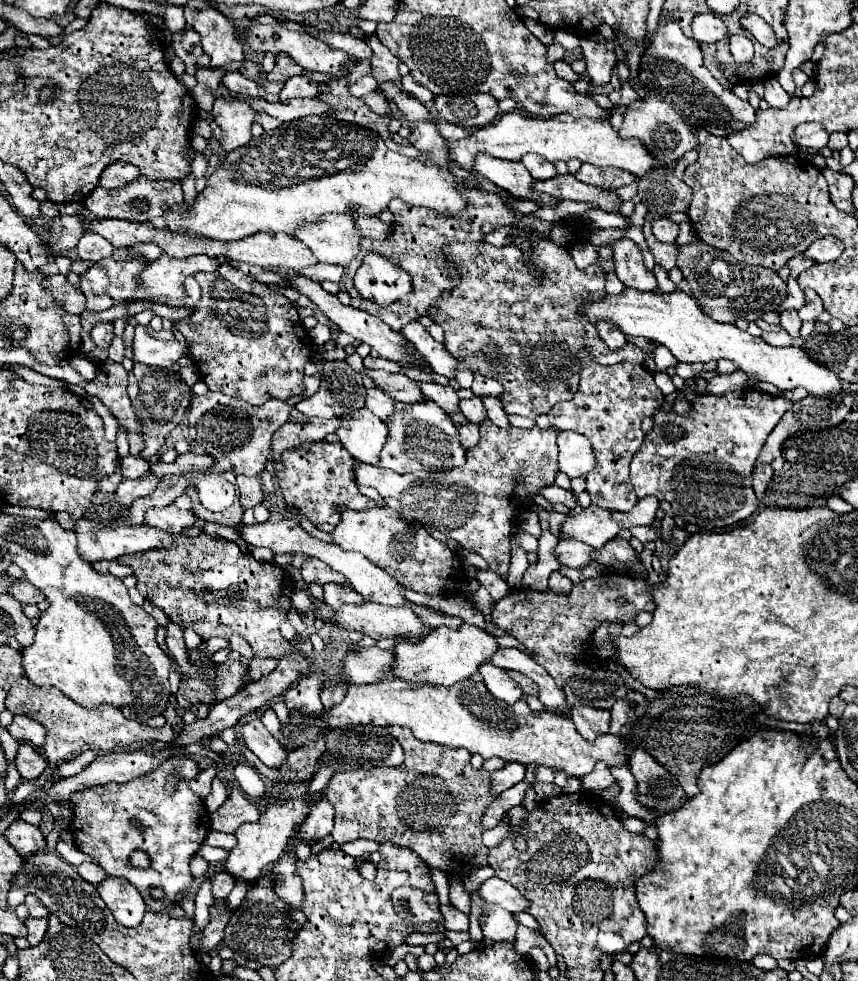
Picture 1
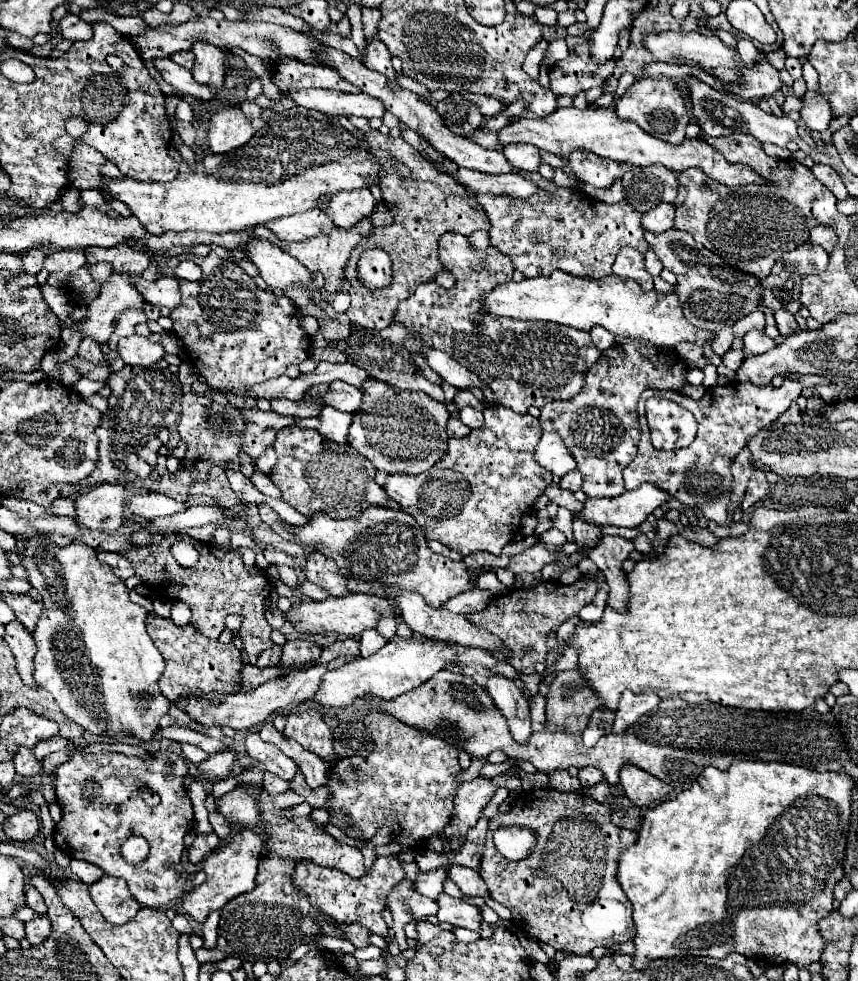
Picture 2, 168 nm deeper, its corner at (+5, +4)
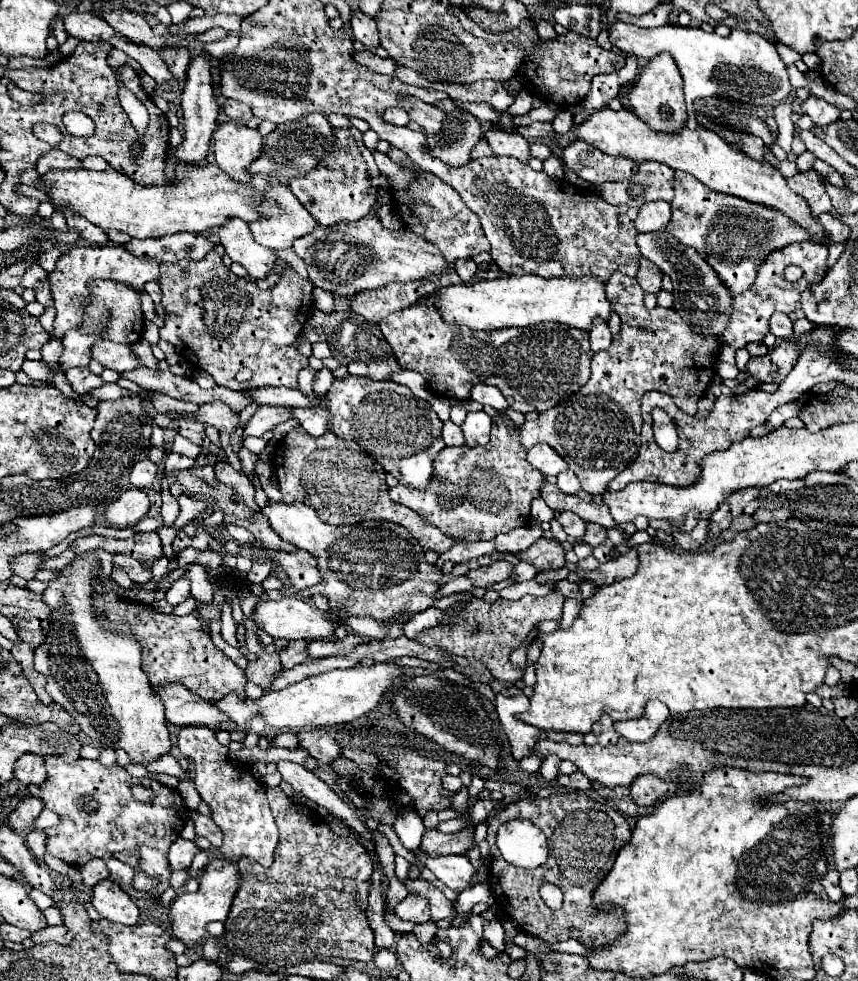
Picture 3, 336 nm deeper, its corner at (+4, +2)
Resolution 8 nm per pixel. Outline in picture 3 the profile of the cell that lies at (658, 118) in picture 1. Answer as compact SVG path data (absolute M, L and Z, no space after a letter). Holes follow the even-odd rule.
M666 53L656 55L654 59L650 59L642 67L636 85L628 91L628 99L630 99L632 109L634 109L632 113L636 113L654 131L664 131L664 133L672 131L674 133L680 127L684 127L682 123L686 123L686 119L688 119L686 103L684 103L684 81L682 81L682 75L678 71L678 65Z

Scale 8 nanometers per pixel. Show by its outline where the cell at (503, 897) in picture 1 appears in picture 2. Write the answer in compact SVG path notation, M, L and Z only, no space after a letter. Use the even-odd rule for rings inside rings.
M451 865L449 867L449 877L457 883L457 887L469 895L469 897L487 897L489 889L485 885L485 881L481 879L481 875L469 867L461 867L461 865Z

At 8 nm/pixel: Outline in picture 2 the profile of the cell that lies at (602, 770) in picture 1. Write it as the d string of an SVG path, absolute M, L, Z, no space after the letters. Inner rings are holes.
M583 767L583 769L579 769L579 775L577 777L579 777L579 781L581 781L583 787L593 787L599 781L603 781L601 771L597 767Z

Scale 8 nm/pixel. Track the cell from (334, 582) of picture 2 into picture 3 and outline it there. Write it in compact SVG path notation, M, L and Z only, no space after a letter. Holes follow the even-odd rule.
M296 549L294 553L286 553L286 551L266 551L262 553L262 557L266 559L272 559L274 563L278 563L290 585L296 589L296 591L302 591L302 589L308 589L310 585L316 585L322 581L320 573L318 573L318 567L316 567L316 559L302 551L302 549Z

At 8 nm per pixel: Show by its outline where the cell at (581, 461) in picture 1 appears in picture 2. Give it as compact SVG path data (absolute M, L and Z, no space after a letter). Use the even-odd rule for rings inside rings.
M543 433L537 449L535 449L535 459L539 465L549 469L553 475L567 475L569 471L575 469L575 457L569 453L569 447L561 441L559 433Z

